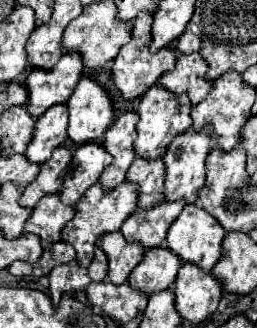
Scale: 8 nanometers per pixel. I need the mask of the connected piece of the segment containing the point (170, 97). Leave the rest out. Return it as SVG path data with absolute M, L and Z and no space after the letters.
M152 85L152 89L146 89L146 93L140 97L140 107L138 107L138 115L140 121L136 125L138 129L138 137L134 141L134 149L140 157L158 157L164 155L166 147L170 145L170 141L174 139L174 135L186 131L192 125L190 119L190 99L180 93L170 93L168 89L162 89L162 85Z

